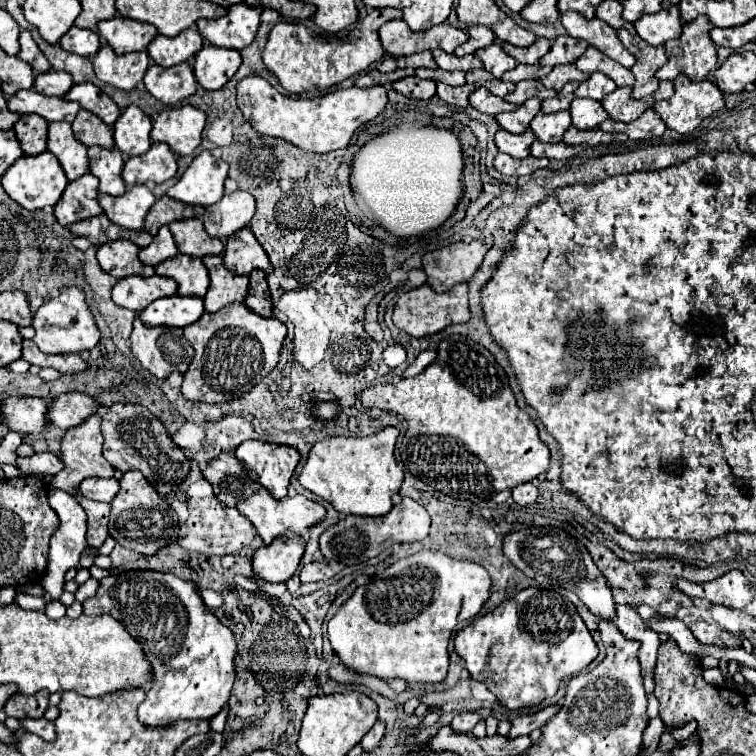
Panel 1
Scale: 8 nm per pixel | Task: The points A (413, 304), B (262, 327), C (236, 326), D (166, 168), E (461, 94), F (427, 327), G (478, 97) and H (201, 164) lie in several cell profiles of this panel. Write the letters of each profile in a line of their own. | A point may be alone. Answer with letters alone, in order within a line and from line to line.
A F
B C
D
E
G
H

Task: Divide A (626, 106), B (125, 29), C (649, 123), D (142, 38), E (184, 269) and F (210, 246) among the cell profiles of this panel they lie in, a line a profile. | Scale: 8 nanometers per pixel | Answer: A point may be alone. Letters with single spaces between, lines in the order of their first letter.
A
B D
C
E
F

